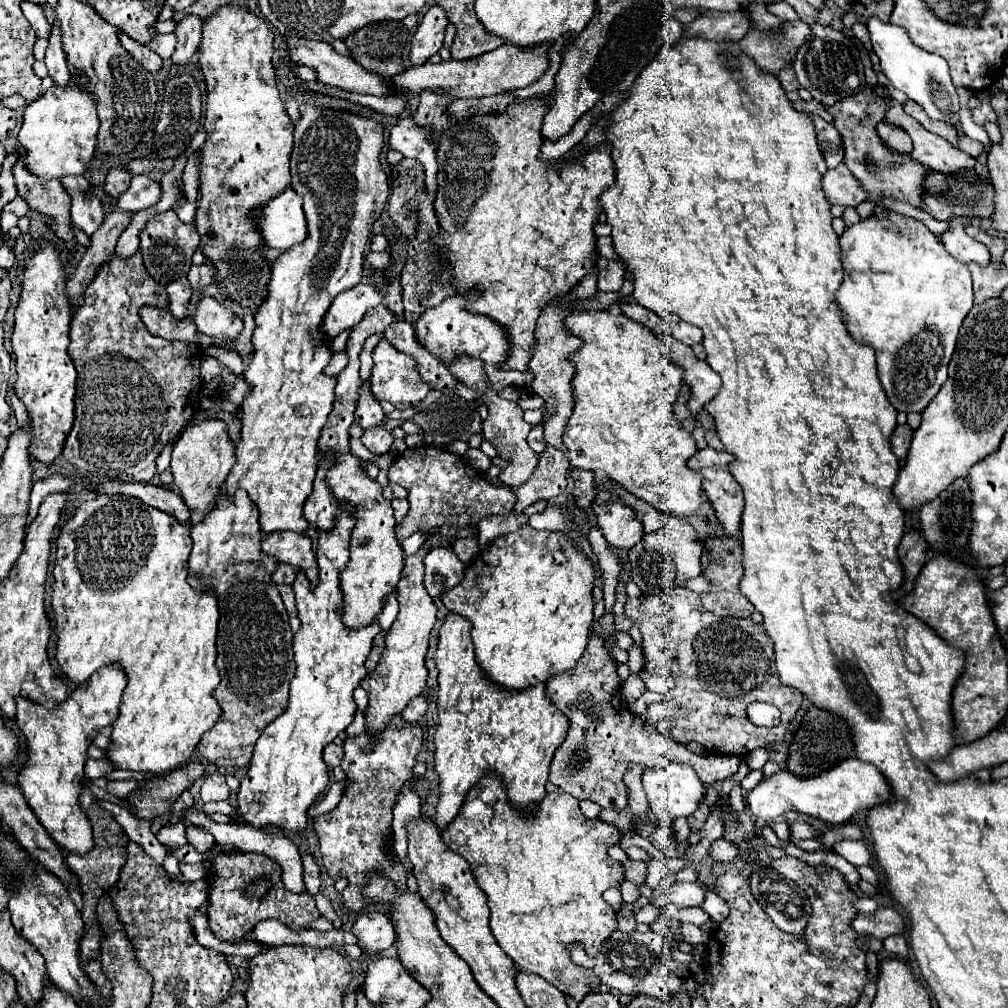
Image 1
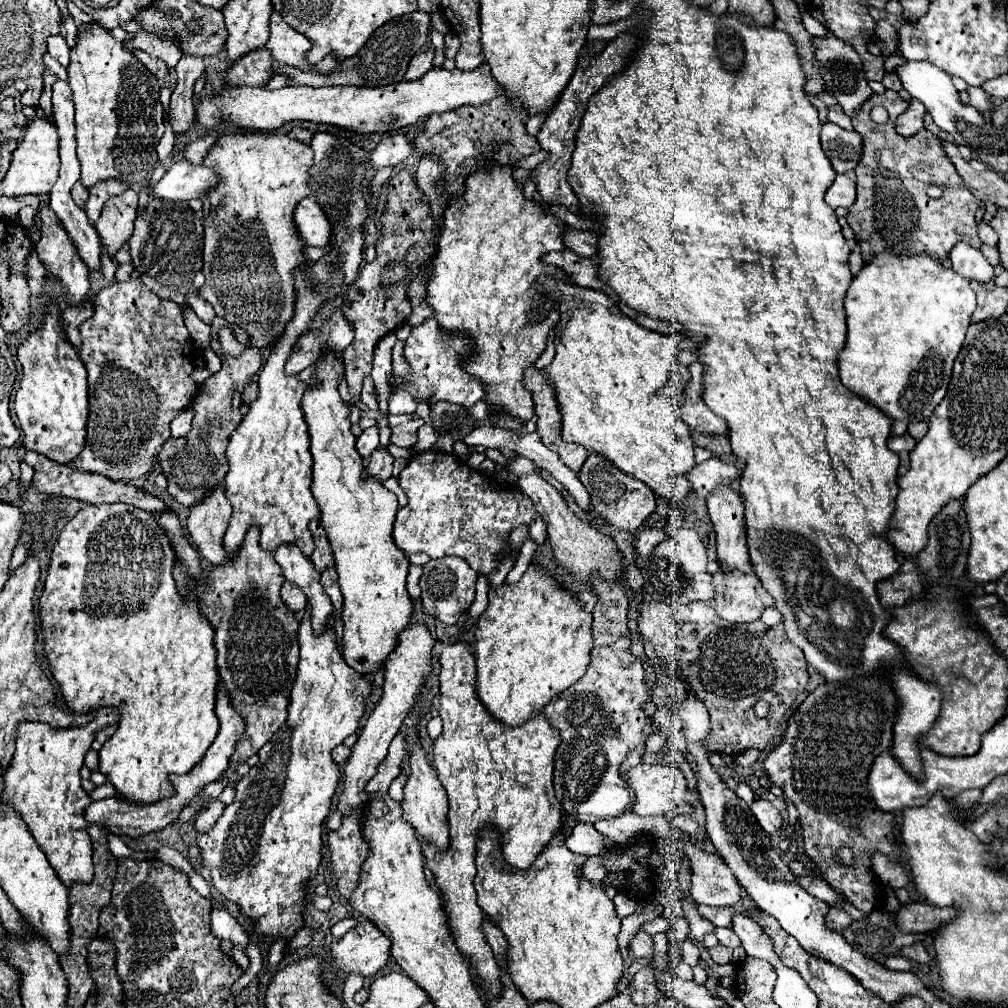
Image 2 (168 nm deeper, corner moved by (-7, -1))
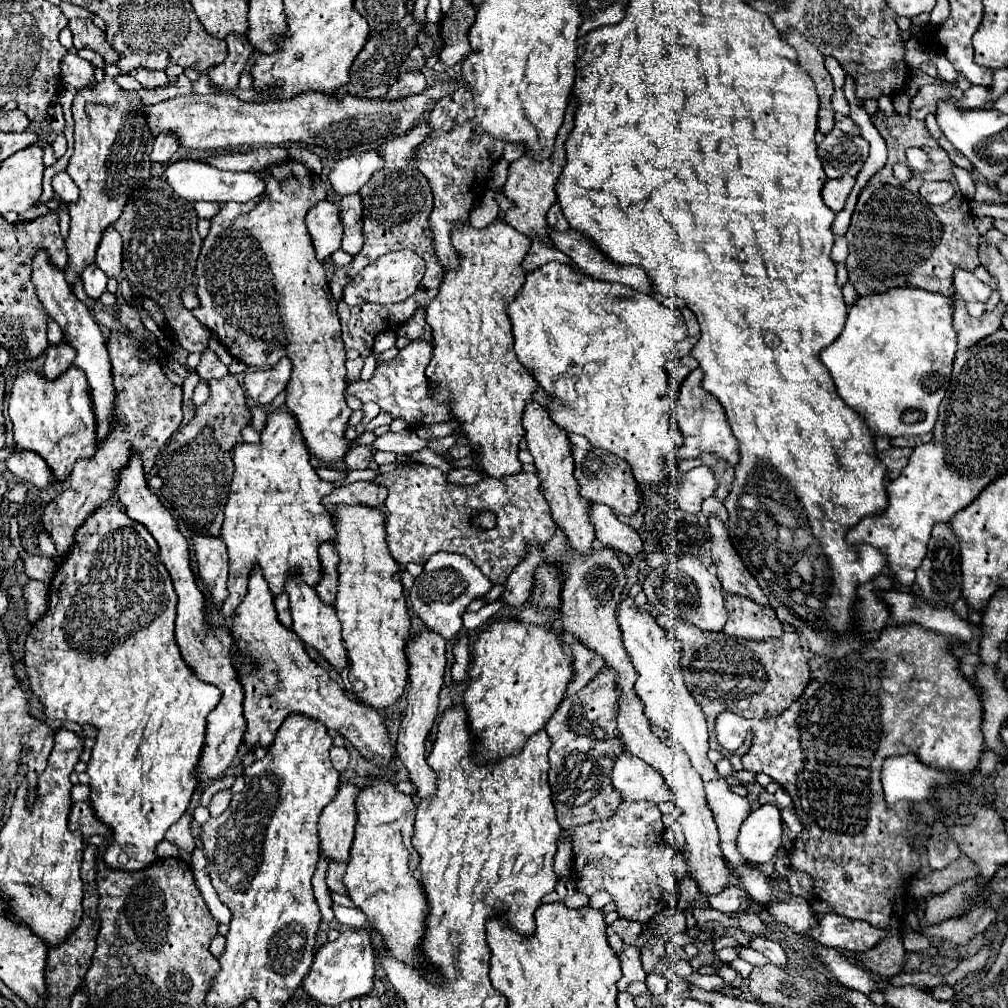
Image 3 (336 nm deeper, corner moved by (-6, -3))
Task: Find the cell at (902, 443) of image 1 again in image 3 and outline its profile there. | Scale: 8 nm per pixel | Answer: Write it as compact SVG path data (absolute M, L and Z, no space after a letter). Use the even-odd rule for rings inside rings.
M888 448L882 452L882 462L888 468L888 480L894 480L900 476L902 468L908 464L908 458L912 454L912 448Z

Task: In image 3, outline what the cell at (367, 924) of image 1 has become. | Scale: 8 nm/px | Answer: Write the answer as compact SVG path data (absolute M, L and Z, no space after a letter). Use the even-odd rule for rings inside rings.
M348 928L340 932L340 938L334 942L326 942L314 956L310 974L304 978L304 990L310 998L320 1004L338 1006L344 1000L352 1000L368 994L374 988L374 972L376 972L376 950L370 938L370 932L360 928Z

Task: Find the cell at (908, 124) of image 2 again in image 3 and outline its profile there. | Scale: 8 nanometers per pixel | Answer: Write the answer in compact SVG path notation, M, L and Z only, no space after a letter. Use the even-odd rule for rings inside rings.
M922 86L920 92L912 98L910 104L910 116L916 120L924 120L926 114L934 114L936 112L936 102L940 102L942 98L950 98L956 96L956 100L960 100L964 94L960 88L956 90L944 90L940 86Z

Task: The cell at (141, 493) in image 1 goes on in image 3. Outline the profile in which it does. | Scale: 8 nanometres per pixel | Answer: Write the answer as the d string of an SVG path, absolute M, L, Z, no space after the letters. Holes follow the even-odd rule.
M18 452L6 460L10 472L14 472L22 482L34 484L40 490L48 490L54 484L52 470L36 452Z

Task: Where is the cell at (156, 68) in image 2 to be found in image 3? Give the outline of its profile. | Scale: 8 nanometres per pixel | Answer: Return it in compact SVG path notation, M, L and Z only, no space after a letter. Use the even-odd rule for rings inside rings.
M136 68L132 70L132 76L144 86L144 88L158 88L158 86L166 86L168 84L168 76L160 70L144 70L144 68Z

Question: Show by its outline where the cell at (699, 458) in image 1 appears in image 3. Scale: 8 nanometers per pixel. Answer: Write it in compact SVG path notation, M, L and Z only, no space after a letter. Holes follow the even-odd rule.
M698 466L680 476L678 486L674 488L674 504L686 512L700 512L702 500L712 496L716 490L716 476L708 466Z

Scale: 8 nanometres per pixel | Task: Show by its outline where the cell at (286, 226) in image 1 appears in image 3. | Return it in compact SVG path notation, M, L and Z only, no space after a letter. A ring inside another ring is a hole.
M330 200L318 202L306 214L306 228L312 236L312 244L316 248L316 258L320 262L340 248L344 226L342 226L338 214L340 214L338 206Z

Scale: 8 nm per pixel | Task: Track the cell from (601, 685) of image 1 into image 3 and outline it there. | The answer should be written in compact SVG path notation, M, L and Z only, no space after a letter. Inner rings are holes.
M604 666L580 692L564 698L558 706L558 710L552 714L552 718L546 722L546 732L548 736L552 738L552 748L548 752L548 758L550 758L550 772L548 772L548 782L550 782L550 788L552 788L552 802L554 802L554 808L556 808L556 818L558 818L558 824L566 830L568 826L582 826L582 824L588 824L588 822L594 822L594 820L604 820L604 818L610 818L616 810L616 806L620 806L622 798L620 798L620 792L614 790L612 786L612 762L624 752L624 740L620 738L620 730L616 730L616 672L614 670L608 670L608 666Z

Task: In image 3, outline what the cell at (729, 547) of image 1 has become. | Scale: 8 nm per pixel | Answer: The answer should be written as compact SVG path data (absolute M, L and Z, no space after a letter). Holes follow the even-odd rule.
M724 594L728 622L724 632L736 638L752 638L766 640L778 638L782 634L782 622L776 618L770 606L760 606L750 598L740 598L732 594Z

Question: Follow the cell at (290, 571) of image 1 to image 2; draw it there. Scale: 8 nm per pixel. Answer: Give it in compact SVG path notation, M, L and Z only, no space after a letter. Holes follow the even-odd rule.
M285 582L281 586L281 598L285 600L285 606L289 606L289 610L293 610L293 612L305 608L305 594L301 592L301 588L297 588L289 582Z

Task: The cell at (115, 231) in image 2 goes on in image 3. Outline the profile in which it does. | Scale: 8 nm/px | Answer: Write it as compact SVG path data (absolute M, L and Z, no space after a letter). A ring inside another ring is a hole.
M114 226L104 230L104 238L96 250L96 264L106 272L106 276L116 278L122 272L122 238Z

